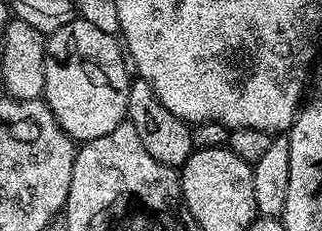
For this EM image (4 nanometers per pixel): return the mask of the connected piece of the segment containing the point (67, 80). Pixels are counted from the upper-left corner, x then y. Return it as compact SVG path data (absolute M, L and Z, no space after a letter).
M77 16L47 38L42 101L53 112L57 124L61 124L61 128L76 143L97 140L97 136L113 132L113 128L117 128L127 118L127 97L132 84L132 79L127 78L127 70L129 74L129 62L120 39L116 35L101 32L101 28L93 28L93 24Z

